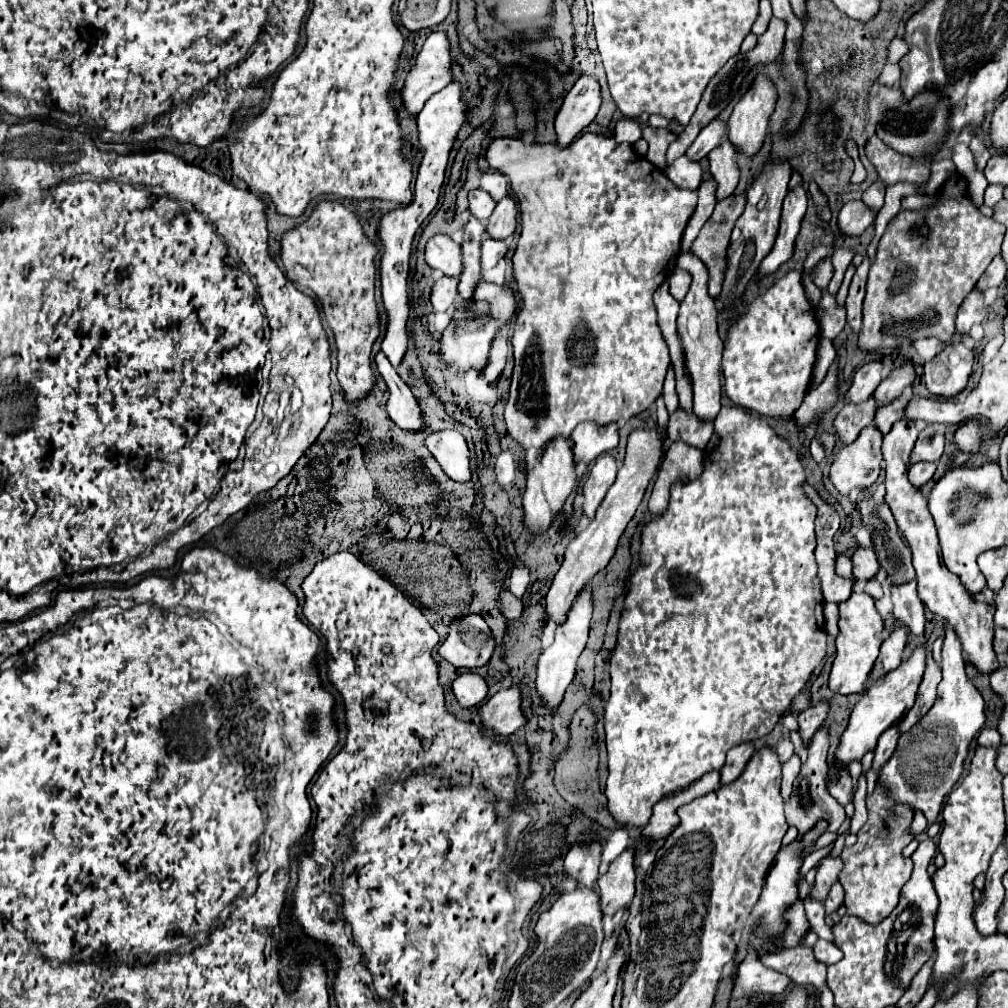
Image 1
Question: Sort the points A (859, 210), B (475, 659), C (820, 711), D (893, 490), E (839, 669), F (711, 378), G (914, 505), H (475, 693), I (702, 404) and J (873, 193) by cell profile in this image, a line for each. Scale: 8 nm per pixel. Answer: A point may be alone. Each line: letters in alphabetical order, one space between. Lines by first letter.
A
B
C
D G
E
F I
H
J

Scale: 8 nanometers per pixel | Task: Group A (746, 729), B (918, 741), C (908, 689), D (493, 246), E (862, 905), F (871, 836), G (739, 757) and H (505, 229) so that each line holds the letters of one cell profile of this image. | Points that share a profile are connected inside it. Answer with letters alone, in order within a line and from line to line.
A
B
C
D
E F
G
H

